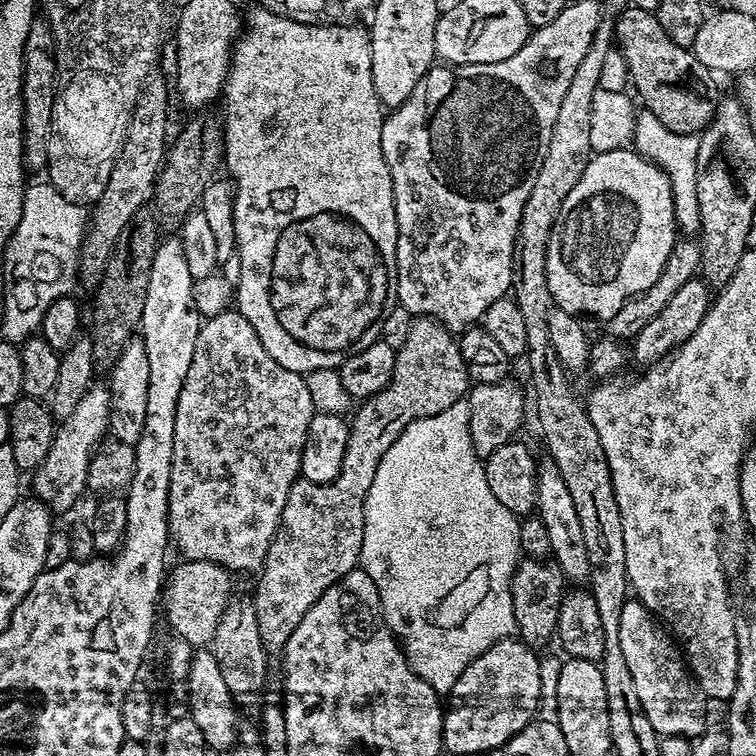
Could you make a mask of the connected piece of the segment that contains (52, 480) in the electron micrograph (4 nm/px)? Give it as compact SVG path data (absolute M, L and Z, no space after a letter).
M93 383L74 412L55 425L50 452L35 472L31 473L31 495L53 513L70 511L75 506L76 499L85 495L88 487L88 457L92 455L97 441L109 431L110 394L108 388L103 383L100 384Z

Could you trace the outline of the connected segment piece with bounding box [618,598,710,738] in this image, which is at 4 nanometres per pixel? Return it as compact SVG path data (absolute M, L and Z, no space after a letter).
M629 598L622 606L618 642L622 642L622 655L626 658L626 666L630 666L630 675L634 677L634 686L638 689L642 710L646 710L646 718L650 718L650 726L654 726L660 736L703 736L709 701L688 671L677 641L640 600Z

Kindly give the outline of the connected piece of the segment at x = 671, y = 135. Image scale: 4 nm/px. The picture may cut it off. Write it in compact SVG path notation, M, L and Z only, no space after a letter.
M641 111L636 117L636 135L634 137L635 151L658 165L670 178L672 197L674 198L674 216L676 227L685 237L692 238L700 230L700 211L698 210L698 139L695 135L675 133L668 130L654 116Z

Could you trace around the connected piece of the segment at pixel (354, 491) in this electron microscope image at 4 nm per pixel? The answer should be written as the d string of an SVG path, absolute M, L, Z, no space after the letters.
M413 316L410 322L410 334L406 334L406 342L402 342L402 346L396 349L394 374L390 378L390 382L378 394L374 394L370 399L363 401L357 407L360 409L357 410L356 417L351 417L346 458L342 460L342 470L338 479L329 484L319 484L318 482L310 482L301 478L294 482L294 486L290 486L290 494L286 498L286 506L282 510L280 526L276 529L276 537L272 539L272 545L266 554L266 562L259 573L258 579L260 581L256 584L256 596L254 595L256 613L258 614L258 634L262 634L262 646L269 654L283 653L290 634L294 634L294 626L298 626L298 622L302 622L302 618L306 618L306 610L310 610L310 606L314 606L314 602L318 602L318 598L322 598L322 594L326 594L326 590L330 590L330 586L334 586L334 582L338 582L346 574L350 574L350 570L354 570L360 564L360 551L362 550L362 538L364 537L364 507L366 506L366 498L368 497L370 486L374 482L374 474L378 474L378 462L382 462L386 450L390 450L390 446L394 446L394 442L400 437L402 430L406 430L406 426L410 426L410 422L420 420L423 416L442 414L442 410L450 410L450 406L454 406L467 397L470 379L467 364L462 358L462 350L459 349L459 344L459 339L445 324L440 324L429 316Z

